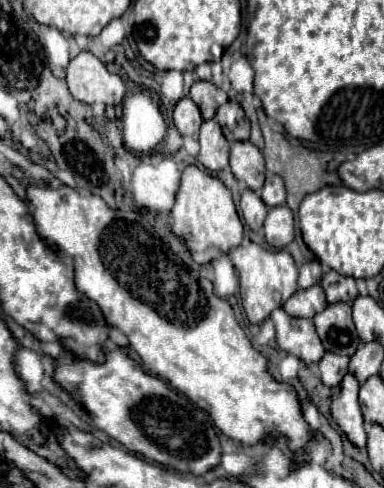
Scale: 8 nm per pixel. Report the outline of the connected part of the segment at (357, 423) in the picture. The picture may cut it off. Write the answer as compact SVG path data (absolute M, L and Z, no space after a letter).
M345 375L341 385L333 389L333 403L331 415L347 439L355 447L365 447L365 429L363 429L363 415L357 403L359 381L353 375Z

